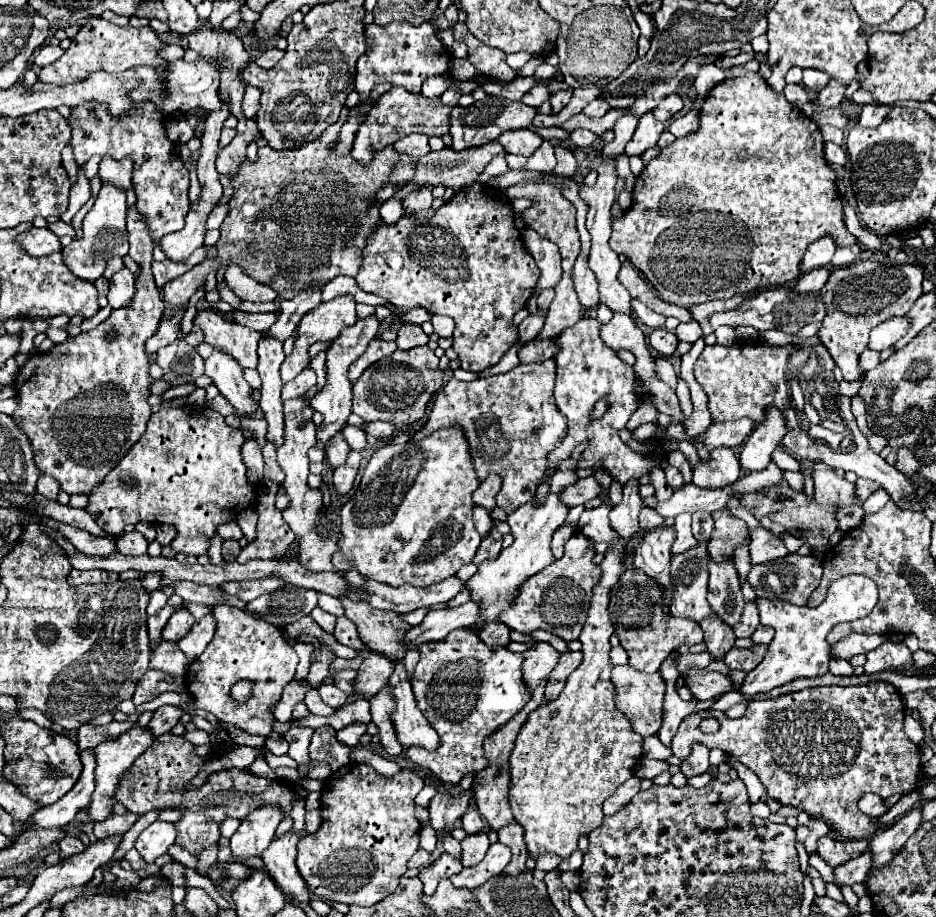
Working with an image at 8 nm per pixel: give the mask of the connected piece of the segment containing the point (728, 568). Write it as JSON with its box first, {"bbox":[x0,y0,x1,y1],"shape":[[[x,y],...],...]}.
{"bbox":[708,559,744,627],"shape":[[[710,559],[708,573],[710,573],[708,603],[724,623],[734,627],[744,609],[744,599],[742,599],[742,589],[740,589],[742,581],[738,577],[738,571],[732,559],[724,559],[720,563]]]}

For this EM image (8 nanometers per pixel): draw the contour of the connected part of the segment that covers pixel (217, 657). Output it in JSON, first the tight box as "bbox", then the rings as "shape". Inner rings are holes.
{"bbox":[188,605,298,737],"shape":[[[226,605],[216,607],[214,617],[218,621],[214,639],[208,643],[206,651],[188,665],[188,691],[200,709],[212,713],[222,721],[234,723],[250,735],[268,737],[272,731],[276,731],[276,717],[274,713],[270,713],[270,709],[276,707],[282,689],[288,685],[288,681],[294,679],[298,655],[284,641],[282,633],[268,621],[254,619],[240,609]],[[238,681],[254,683],[252,695],[246,699],[246,703],[236,703],[230,695],[232,685],[236,685]]]}

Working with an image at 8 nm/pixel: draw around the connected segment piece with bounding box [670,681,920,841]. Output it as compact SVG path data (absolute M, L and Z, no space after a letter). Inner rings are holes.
M870 681L852 687L814 687L764 701L750 701L750 717L728 719L722 711L692 713L686 721L682 721L670 747L678 759L688 755L694 741L702 741L708 749L718 747L728 755L738 757L748 769L752 769L766 793L780 805L792 805L810 817L826 819L844 839L870 841L878 833L880 823L858 809L860 797L876 793L882 799L888 799L896 793L910 793L916 789L920 777L920 747L906 737L904 715L904 699L888 681ZM708 717L718 719L720 729L716 733L700 731L700 721Z

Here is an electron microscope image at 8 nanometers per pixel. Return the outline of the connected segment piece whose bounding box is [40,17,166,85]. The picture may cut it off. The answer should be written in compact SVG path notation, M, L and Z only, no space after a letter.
M96 17L90 19L86 25L82 25L78 35L72 39L70 49L56 63L40 71L40 81L66 85L86 79L92 71L124 71L124 69L132 69L134 63L162 65L166 61L158 57L160 47L164 47L164 43L156 37L156 31L152 27L130 27L130 25L118 27L114 23Z

